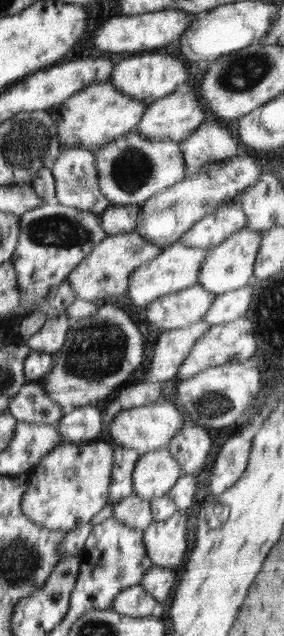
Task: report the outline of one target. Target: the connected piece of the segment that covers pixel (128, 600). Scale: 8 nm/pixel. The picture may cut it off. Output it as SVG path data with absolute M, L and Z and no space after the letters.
M141 585L122 590L115 596L112 604L115 612L131 618L153 616L158 613L160 608L159 602Z

